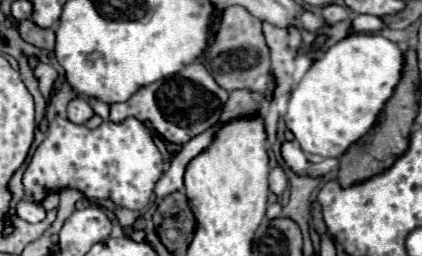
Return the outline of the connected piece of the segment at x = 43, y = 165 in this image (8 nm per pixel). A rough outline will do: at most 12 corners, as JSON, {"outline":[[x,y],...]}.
{"outline":[[55,115],[25,201],[77,189],[143,209],[163,175],[151,131]]}

